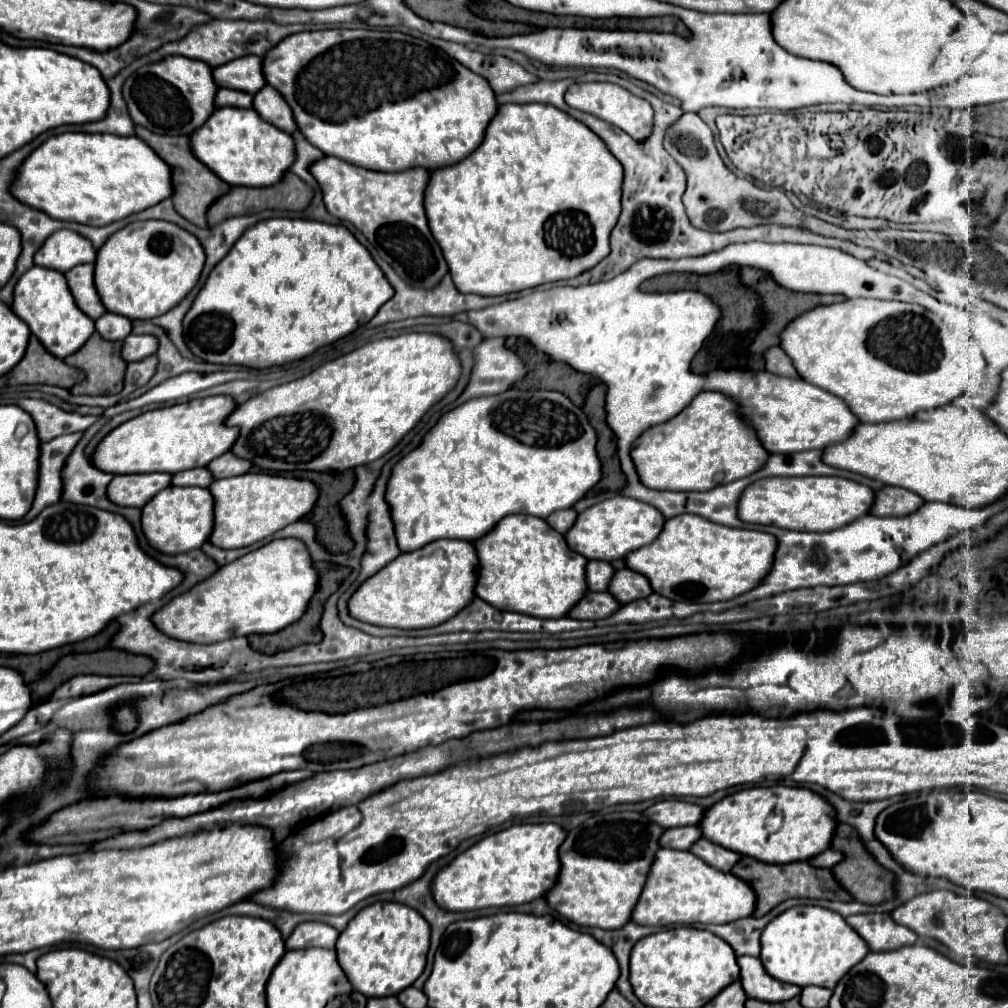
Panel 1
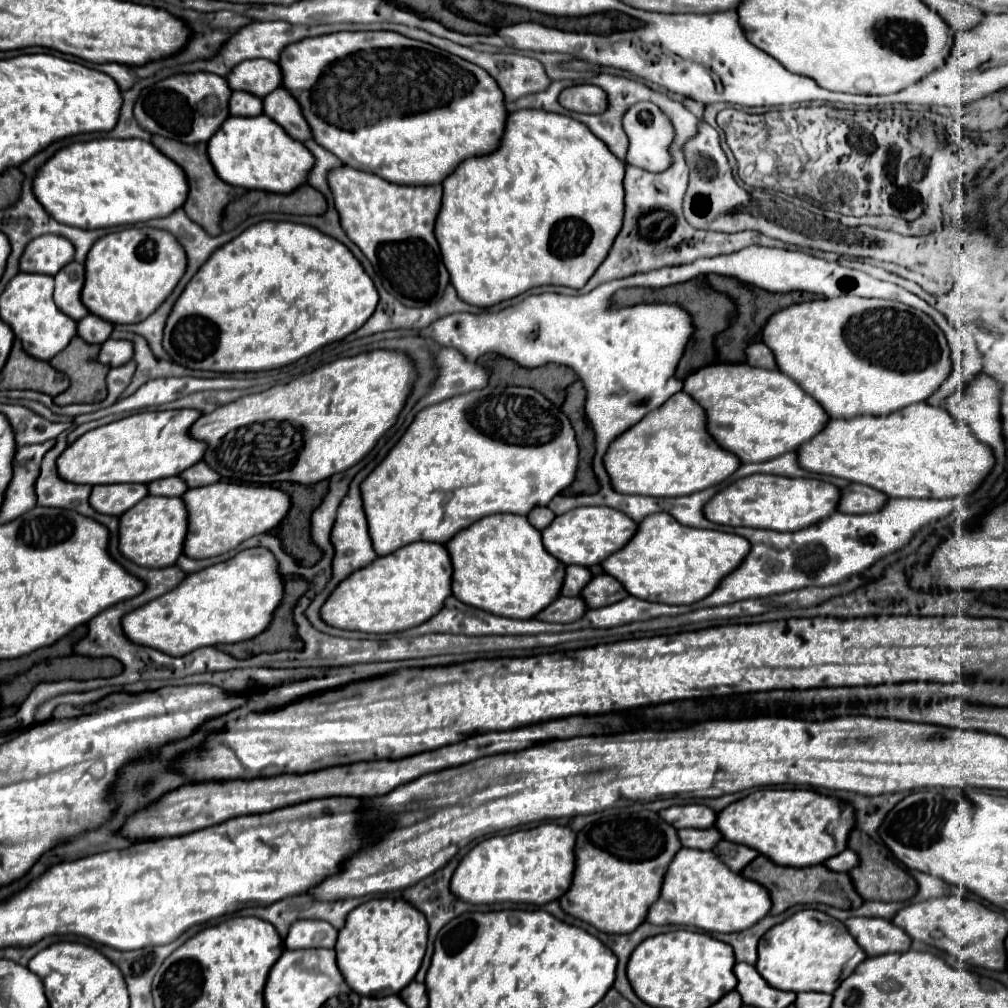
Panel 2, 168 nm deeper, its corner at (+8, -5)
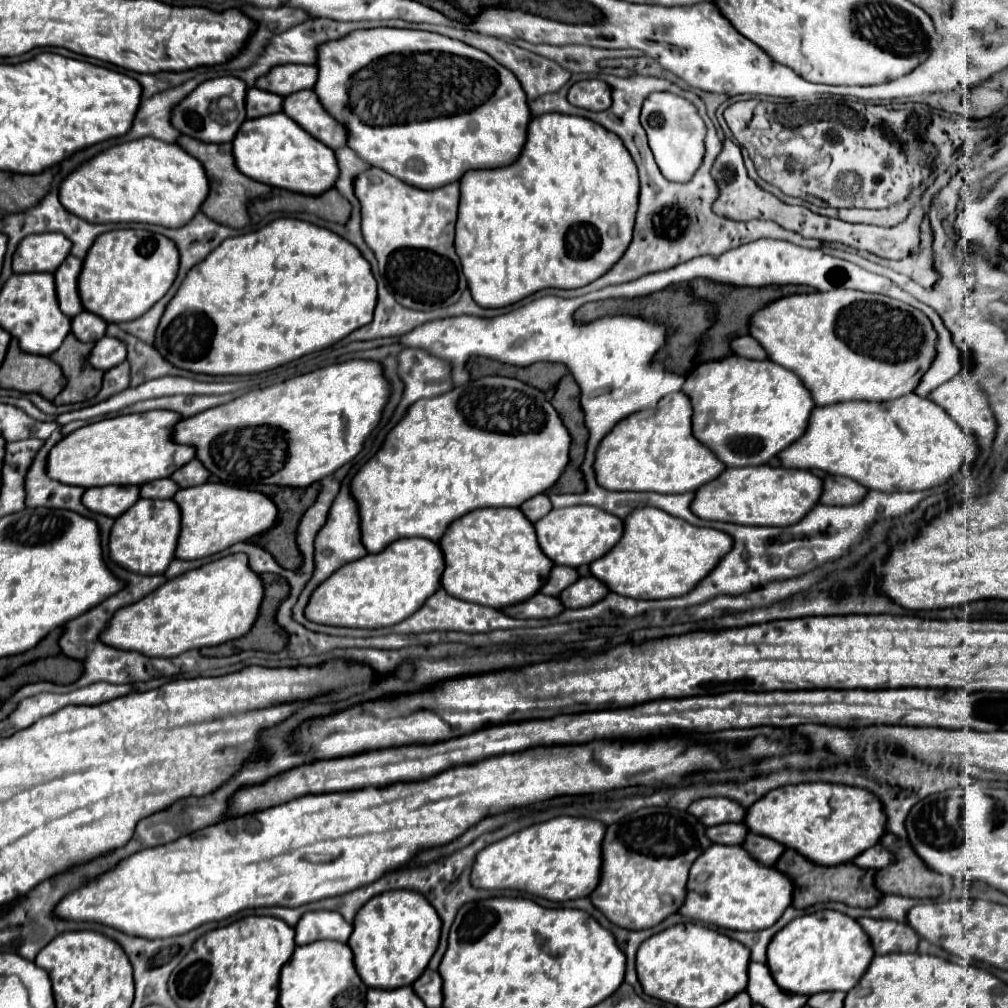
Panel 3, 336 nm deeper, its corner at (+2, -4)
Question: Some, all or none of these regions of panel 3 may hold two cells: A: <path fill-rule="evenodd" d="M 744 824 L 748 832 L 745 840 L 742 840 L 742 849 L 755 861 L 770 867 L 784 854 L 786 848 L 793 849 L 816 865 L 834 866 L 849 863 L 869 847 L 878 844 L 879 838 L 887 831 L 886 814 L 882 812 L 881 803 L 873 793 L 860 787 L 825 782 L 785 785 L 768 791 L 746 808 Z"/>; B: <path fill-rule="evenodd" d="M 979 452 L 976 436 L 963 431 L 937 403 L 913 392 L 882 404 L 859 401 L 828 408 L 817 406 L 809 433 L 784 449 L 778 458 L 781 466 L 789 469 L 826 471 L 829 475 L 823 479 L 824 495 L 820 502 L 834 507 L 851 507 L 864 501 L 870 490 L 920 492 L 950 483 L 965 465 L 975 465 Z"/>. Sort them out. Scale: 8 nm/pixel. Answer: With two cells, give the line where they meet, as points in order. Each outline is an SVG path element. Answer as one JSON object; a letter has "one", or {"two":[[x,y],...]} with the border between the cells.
{"A":{"two":[[748,832],[751,831],[772,838],[785,848]]},"B":{"two":[[829,474],[848,476],[870,489]]}}

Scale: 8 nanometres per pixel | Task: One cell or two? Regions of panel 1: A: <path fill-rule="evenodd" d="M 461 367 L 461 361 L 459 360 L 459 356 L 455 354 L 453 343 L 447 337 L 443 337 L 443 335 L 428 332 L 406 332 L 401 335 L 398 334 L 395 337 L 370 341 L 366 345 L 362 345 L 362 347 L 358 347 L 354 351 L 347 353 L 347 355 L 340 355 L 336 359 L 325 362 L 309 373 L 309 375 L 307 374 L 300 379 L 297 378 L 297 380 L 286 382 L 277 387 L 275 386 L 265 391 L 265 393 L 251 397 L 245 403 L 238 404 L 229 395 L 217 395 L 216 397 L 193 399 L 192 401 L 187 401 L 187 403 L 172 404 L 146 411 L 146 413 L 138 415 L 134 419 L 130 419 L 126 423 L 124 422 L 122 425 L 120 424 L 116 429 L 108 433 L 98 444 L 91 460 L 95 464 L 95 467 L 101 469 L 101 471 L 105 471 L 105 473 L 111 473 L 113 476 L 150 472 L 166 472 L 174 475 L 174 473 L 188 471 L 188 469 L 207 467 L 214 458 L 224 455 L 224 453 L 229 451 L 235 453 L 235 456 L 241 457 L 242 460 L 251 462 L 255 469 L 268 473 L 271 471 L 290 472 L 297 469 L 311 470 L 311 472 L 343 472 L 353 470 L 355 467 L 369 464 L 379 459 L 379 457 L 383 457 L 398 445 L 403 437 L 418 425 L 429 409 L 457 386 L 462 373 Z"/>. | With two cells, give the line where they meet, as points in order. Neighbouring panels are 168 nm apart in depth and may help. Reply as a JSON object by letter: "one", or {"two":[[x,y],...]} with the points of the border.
{"A":{"two":[[238,404],[224,419],[228,426],[234,427],[239,432],[231,446],[231,450]]}}

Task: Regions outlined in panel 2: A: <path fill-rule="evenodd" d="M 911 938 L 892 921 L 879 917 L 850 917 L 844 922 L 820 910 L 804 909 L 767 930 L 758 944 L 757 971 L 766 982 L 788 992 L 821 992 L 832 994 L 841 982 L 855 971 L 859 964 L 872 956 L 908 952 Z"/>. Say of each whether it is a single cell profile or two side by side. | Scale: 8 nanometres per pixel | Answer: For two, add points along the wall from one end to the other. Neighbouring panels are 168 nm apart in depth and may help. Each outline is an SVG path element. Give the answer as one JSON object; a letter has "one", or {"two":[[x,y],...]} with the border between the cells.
{"A":{"two":[[844,922],[846,929],[867,957]]}}

